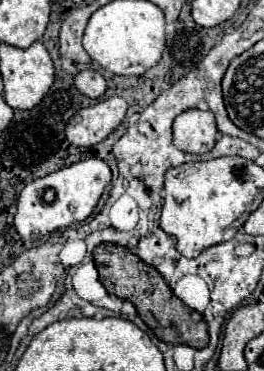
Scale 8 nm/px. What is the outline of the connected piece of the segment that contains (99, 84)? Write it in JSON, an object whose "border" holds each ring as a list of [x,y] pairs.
{"border":[[[87,69],[87,71],[81,71],[75,75],[75,85],[77,89],[91,97],[91,99],[99,99],[105,91],[107,91],[107,81],[101,73],[93,71],[93,69]]]}

